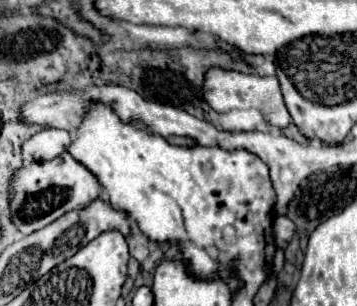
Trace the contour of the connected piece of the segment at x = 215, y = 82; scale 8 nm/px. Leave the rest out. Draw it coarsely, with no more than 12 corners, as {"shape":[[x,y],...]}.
{"shape":[[207,72],[217,112],[257,108],[273,128],[291,116],[277,78]]}

